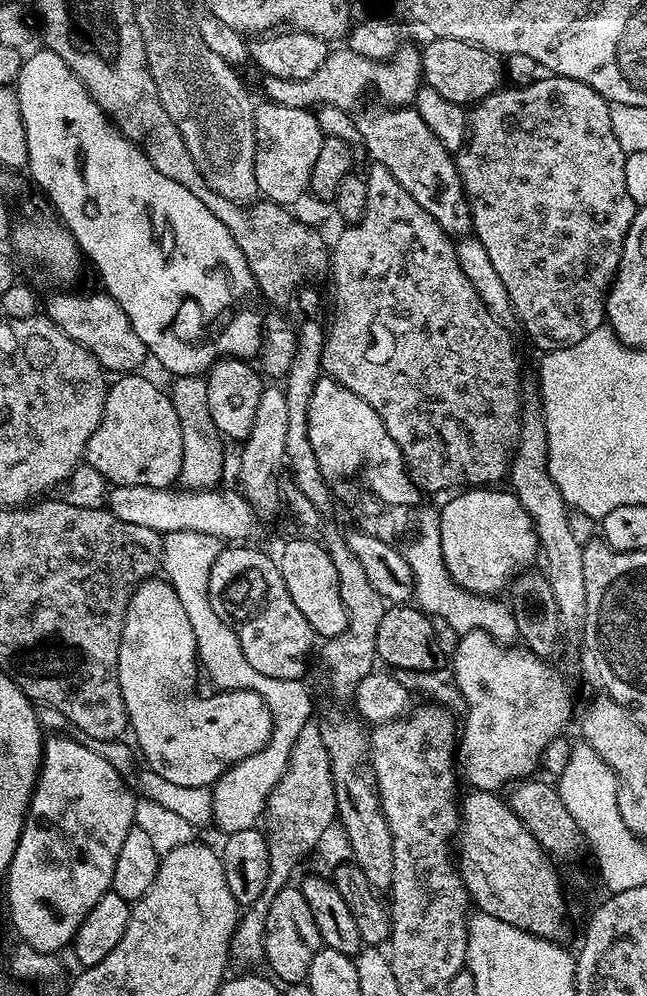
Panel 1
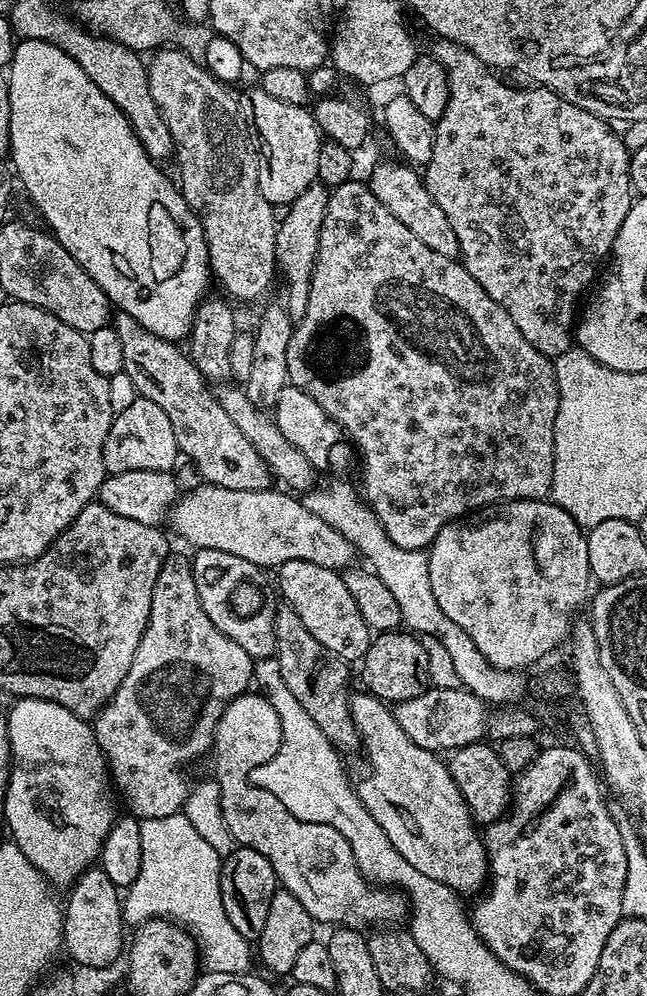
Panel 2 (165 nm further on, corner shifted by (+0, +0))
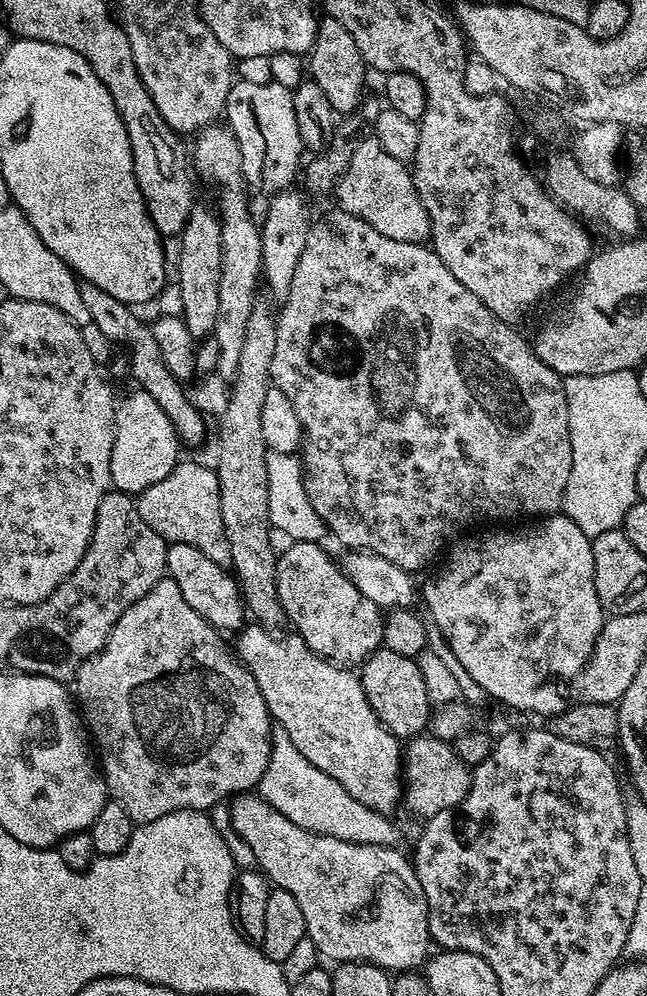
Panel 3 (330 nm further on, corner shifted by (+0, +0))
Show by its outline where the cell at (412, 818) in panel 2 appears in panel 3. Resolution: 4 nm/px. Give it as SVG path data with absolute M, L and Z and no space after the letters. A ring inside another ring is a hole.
M252 622L235 637L237 640L236 646L234 645L235 655L238 657L240 663L248 668L254 678L254 682L258 682L258 690L262 690L262 698L268 707L269 716L272 717L279 728L286 730L286 734L290 738L290 742L294 742L294 747L298 750L298 754L302 754L302 758L306 758L306 762L318 766L318 770L322 770L322 774L330 774L330 778L334 778L334 782L338 782L338 786L342 786L342 790L346 790L346 794L350 794L350 798L362 802L362 806L366 806L375 812L392 814L392 811L399 804L402 804L402 797L406 792L406 785L402 779L402 744L393 732L386 730L382 726L380 719L374 714L374 710L370 706L370 702L364 693L364 687L362 686L359 675L351 667L334 664L331 660L317 656L316 653L311 652L307 648L304 644L304 639L300 636L289 634L289 636L284 638L276 638L274 635L276 634L273 631Z

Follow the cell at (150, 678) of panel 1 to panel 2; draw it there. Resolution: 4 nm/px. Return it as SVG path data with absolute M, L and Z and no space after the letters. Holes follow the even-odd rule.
M246 691L229 702L216 727L216 737L212 739L210 761L212 760L213 773L211 772L211 775L221 787L222 806L228 810L232 808L232 804L236 804L236 820L234 816L228 822L230 834L236 839L239 847L258 850L258 854L262 854L262 858L270 862L279 887L285 892L294 894L294 898L298 898L298 902L306 906L306 914L310 914L317 925L355 926L361 930L399 925L410 912L410 904L404 893L399 890L385 890L380 886L370 886L354 862L350 842L346 842L346 838L342 838L342 834L338 834L334 826L322 826L318 822L302 822L294 818L294 814L290 814L290 810L286 810L286 806L282 806L282 802L278 802L278 798L274 798L270 790L256 788L251 782L246 783L251 777L254 766L262 766L270 762L270 758L278 754L282 742L282 722L278 718L278 710L274 710L267 696L263 694L255 696L254 692Z

